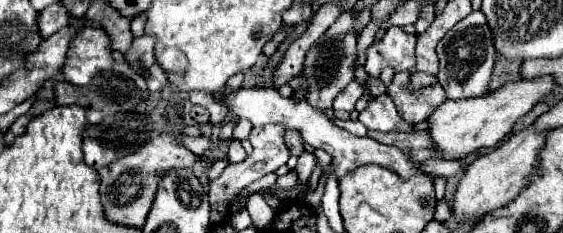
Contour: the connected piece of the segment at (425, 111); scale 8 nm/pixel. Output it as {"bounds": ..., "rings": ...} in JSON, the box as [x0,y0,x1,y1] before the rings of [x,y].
{"bounds":[394,84,446,124],"rings":[[[432,84],[412,92],[410,98],[412,100],[394,100],[394,104],[398,108],[398,114],[404,120],[418,124],[418,122],[424,122],[438,108],[438,104],[446,100],[446,94],[440,84]]]}

